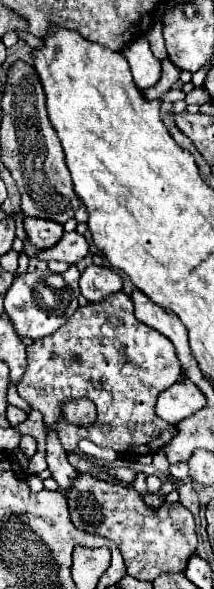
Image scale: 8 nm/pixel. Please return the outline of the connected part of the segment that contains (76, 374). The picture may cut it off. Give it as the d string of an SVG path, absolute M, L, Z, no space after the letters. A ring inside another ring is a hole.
M116 292L116 294L106 296L106 298L100 300L100 302L90 302L90 304L86 304L86 306L80 306L80 308L68 318L68 322L66 322L62 328L58 328L54 334L50 334L50 336L46 336L46 338L34 340L34 344L28 346L28 368L26 368L26 374L24 374L22 382L18 384L18 394L30 404L30 408L38 410L38 412L44 416L46 426L50 426L50 430L54 430L54 432L58 434L58 440L60 440L60 444L64 446L66 452L76 452L76 450L78 450L78 442L80 442L82 438L88 438L88 440L92 440L96 446L108 446L108 448L116 450L116 452L122 454L122 456L136 458L136 456L142 456L142 454L154 454L154 452L162 450L162 446L166 446L166 444L178 434L178 428L176 428L174 424L170 424L170 422L166 422L166 420L162 420L162 418L156 416L154 406L156 406L158 394L164 392L166 388L170 388L170 386L180 378L180 374L182 374L182 368L180 368L178 356L174 354L174 344L172 344L166 336L158 334L158 330L148 328L146 324L138 322L138 320L134 318L134 308L132 308L130 298L128 298L124 292ZM70 398L88 398L88 400L92 400L92 402L96 404L96 410L98 410L96 420L94 420L92 424L88 424L88 426L76 426L76 424L68 422L68 420L62 416L62 404L68 402Z

